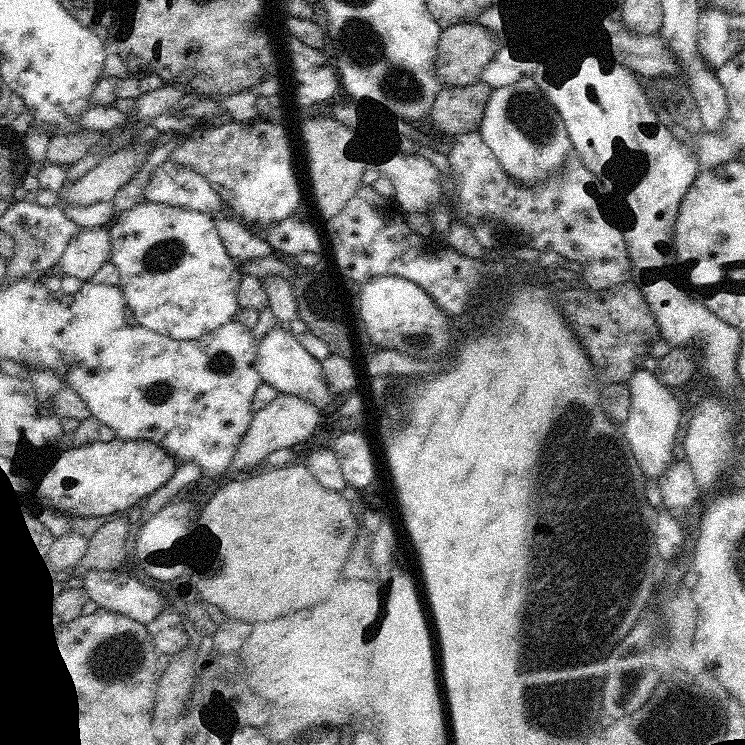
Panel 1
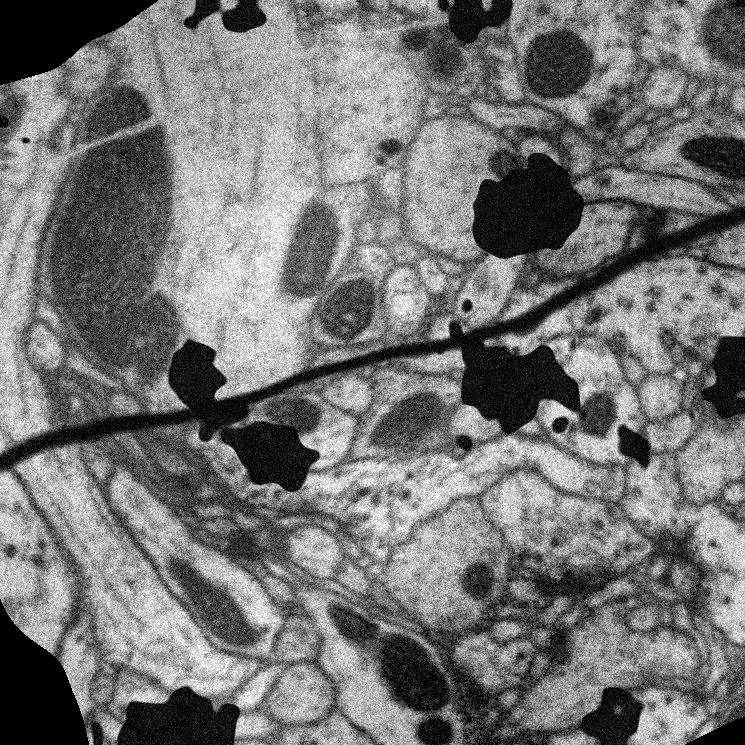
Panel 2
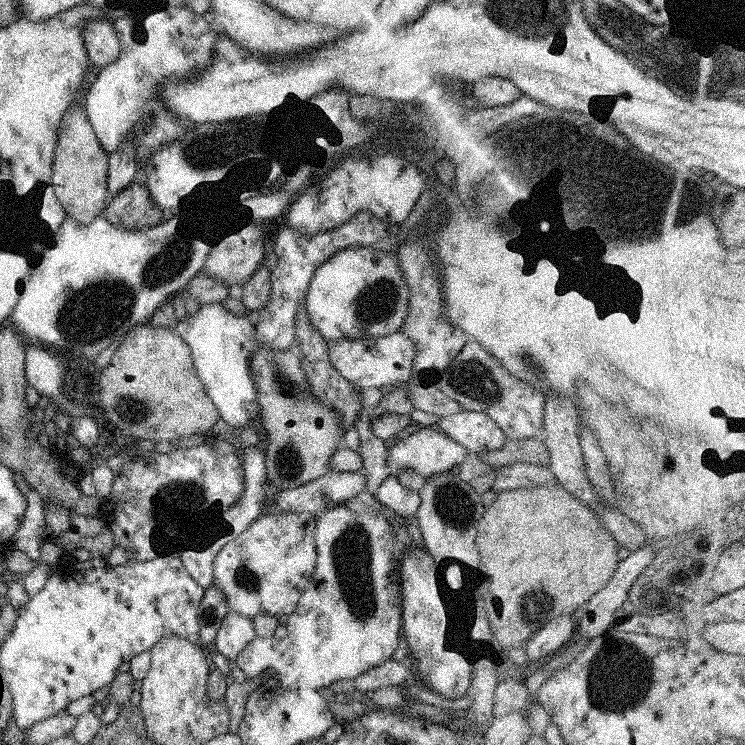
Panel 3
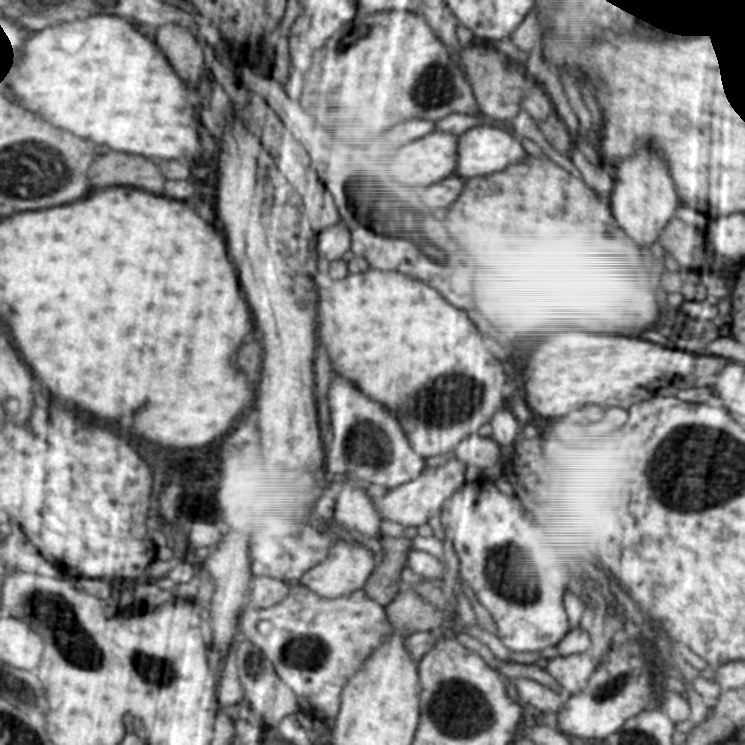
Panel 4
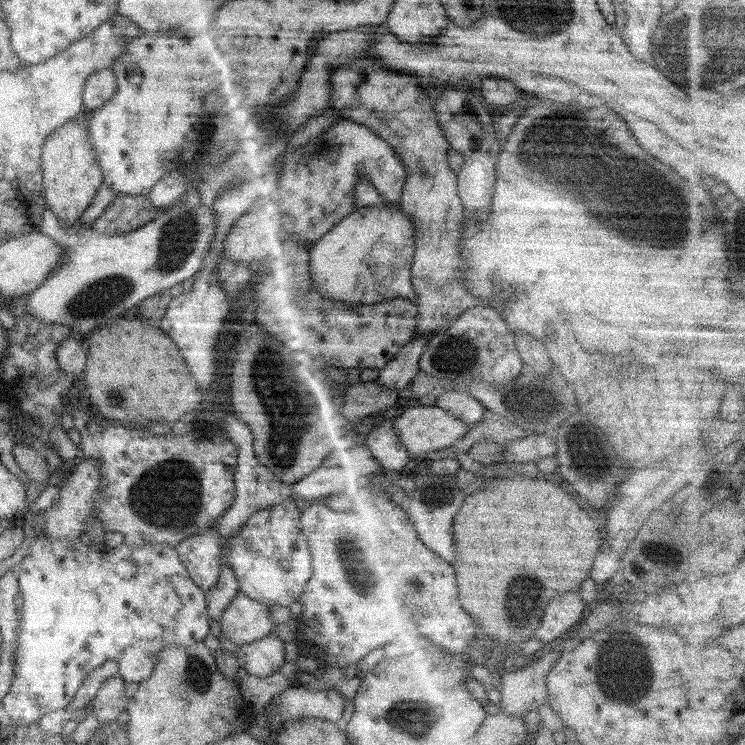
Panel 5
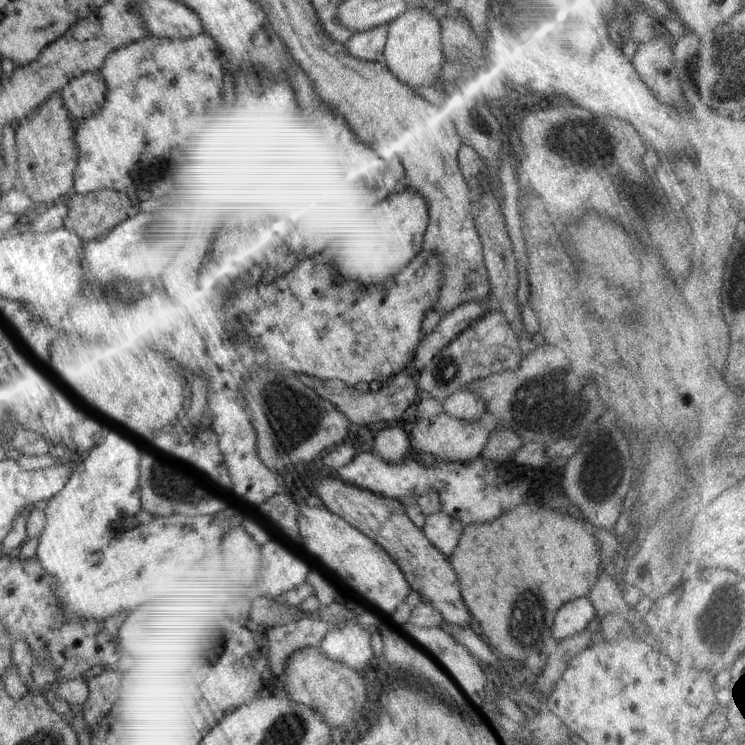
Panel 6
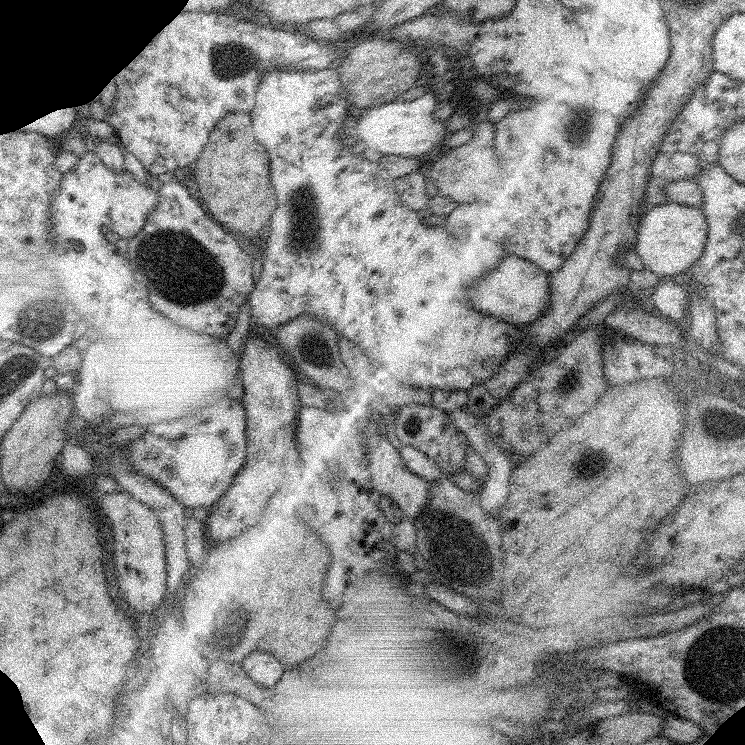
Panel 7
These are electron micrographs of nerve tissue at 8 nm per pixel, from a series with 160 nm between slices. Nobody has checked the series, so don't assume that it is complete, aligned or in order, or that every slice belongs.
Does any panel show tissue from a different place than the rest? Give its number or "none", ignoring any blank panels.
4

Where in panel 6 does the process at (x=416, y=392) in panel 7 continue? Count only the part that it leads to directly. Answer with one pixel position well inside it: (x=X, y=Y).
(x=366, y=409)

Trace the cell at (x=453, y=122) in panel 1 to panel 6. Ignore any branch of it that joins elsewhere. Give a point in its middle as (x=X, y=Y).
(x=92, y=214)

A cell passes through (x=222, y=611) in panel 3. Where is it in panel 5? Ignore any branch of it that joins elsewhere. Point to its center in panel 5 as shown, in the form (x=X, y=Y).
(x=218, y=597)

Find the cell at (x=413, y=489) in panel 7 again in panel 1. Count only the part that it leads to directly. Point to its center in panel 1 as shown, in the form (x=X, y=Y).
(x=281, y=360)

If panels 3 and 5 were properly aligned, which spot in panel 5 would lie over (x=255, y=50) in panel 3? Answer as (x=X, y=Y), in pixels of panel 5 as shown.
(x=239, y=38)

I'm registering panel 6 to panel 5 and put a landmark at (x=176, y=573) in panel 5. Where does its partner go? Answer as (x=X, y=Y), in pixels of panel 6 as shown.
(x=198, y=544)

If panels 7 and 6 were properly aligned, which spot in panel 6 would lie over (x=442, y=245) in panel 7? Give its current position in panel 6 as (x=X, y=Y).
(x=311, y=258)

